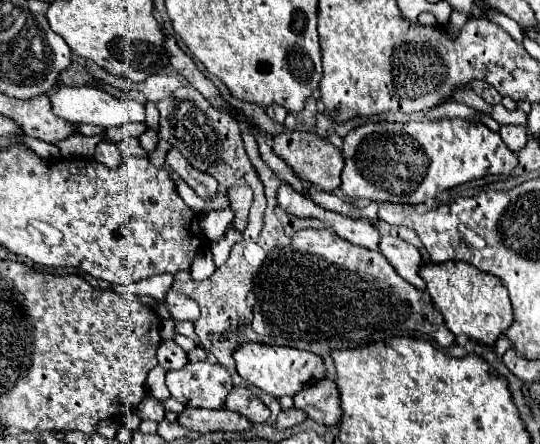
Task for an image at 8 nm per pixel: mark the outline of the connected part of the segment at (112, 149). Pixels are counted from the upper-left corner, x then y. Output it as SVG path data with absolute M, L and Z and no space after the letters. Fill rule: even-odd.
M100 142L96 146L96 154L94 158L98 162L102 162L104 166L108 168L118 168L122 164L122 156L120 156L120 148L116 144L110 144L110 142Z

